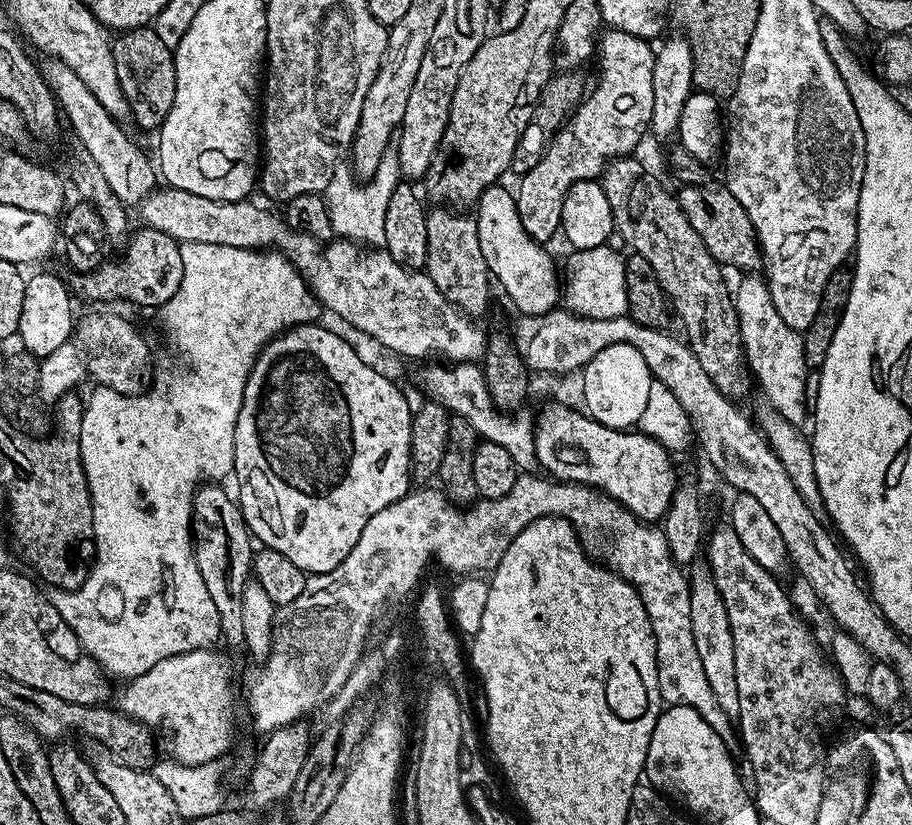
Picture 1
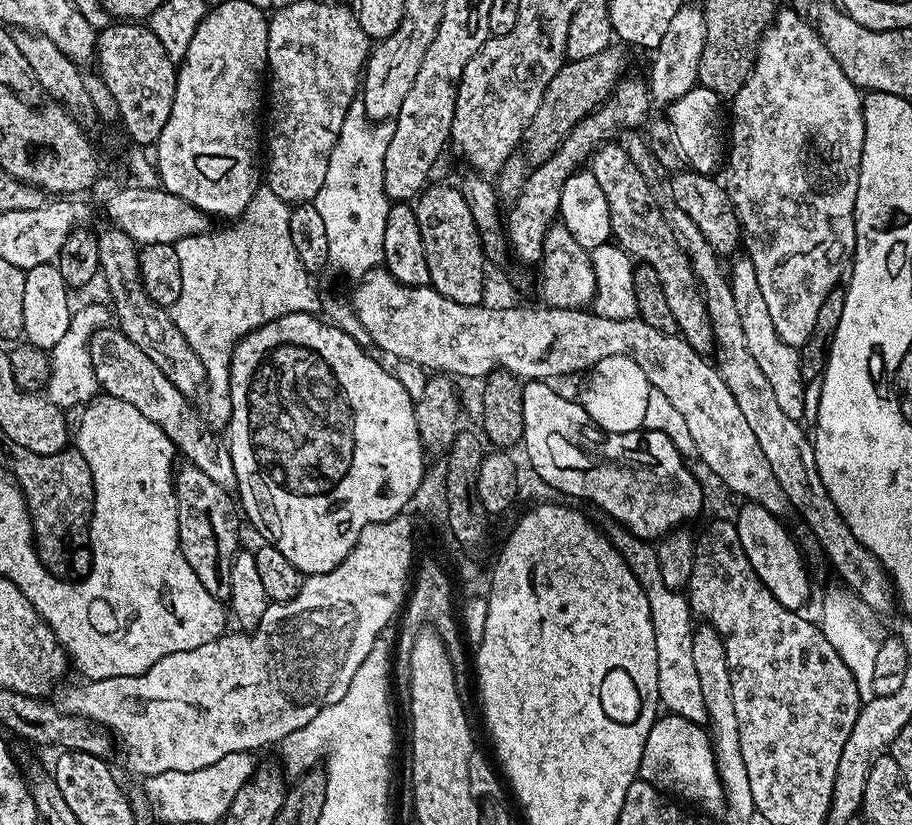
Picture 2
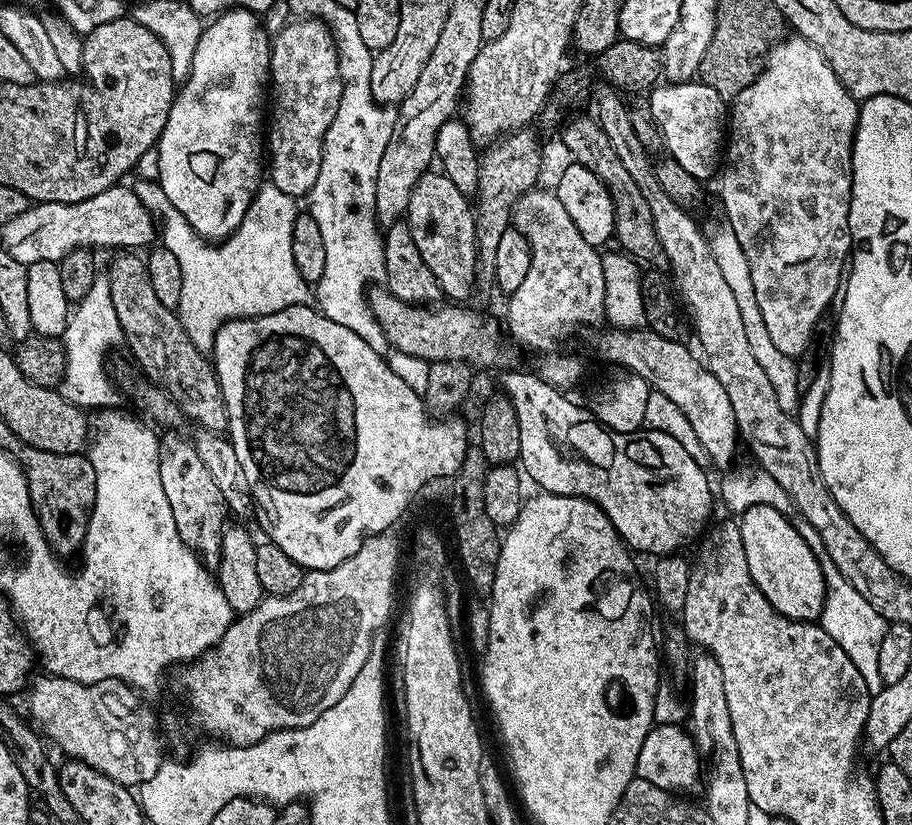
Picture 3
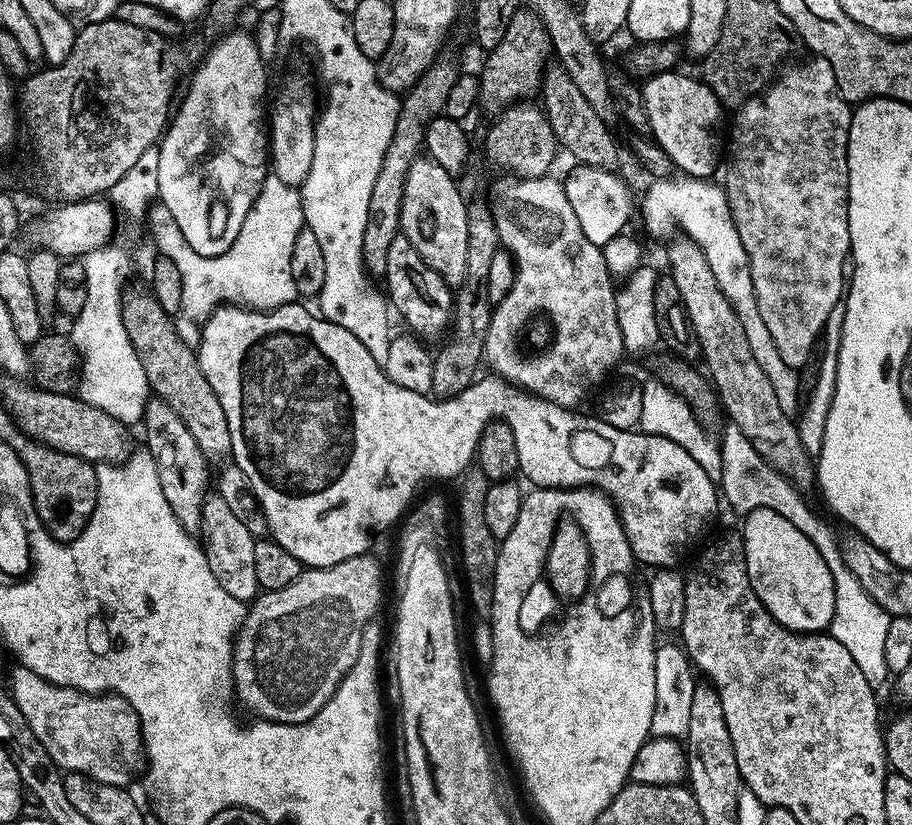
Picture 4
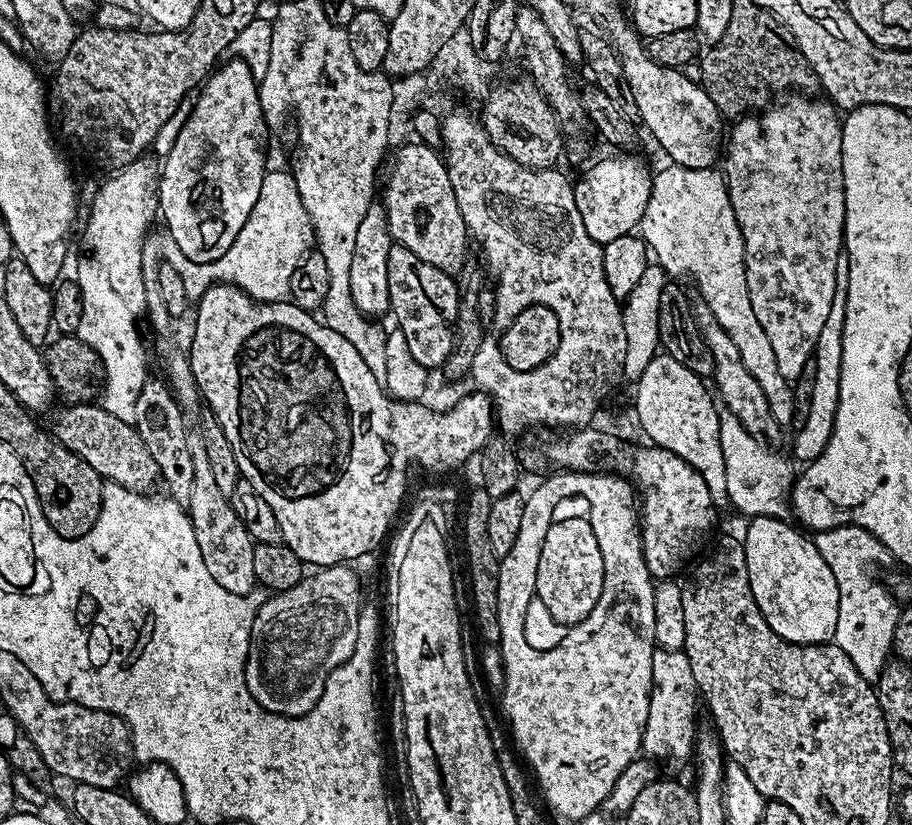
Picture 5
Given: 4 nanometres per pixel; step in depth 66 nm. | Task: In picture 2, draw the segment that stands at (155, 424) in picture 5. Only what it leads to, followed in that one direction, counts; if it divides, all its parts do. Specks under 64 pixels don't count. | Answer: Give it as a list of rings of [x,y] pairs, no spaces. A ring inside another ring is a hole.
[[[183,463],[173,475],[176,509],[178,510],[179,548],[202,586],[216,600],[227,601],[230,594],[230,569],[240,551],[240,512],[233,495],[218,482],[213,482],[202,470]]]

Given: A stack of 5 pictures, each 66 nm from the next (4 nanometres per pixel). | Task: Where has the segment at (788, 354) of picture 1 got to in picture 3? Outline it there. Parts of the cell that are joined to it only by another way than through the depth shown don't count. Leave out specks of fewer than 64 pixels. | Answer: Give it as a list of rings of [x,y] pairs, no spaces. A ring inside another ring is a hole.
[[[727,226],[714,229],[710,232],[710,243],[714,258],[722,269],[726,282],[730,285],[734,299],[738,301],[738,311],[741,312],[742,322],[746,326],[746,338],[750,338],[750,350],[754,350],[754,358],[758,361],[758,366],[762,366],[766,378],[770,378],[771,384],[774,385],[774,394],[778,394],[778,403],[782,406],[782,410],[795,413],[800,407],[802,397],[797,387],[797,361],[793,357],[782,354],[782,350],[774,346],[770,333],[766,330],[766,322],[762,322],[762,310],[758,310],[758,298],[754,298],[750,262],[746,262],[746,254],[742,254],[742,246],[738,246],[738,238],[734,238],[734,230]]]

